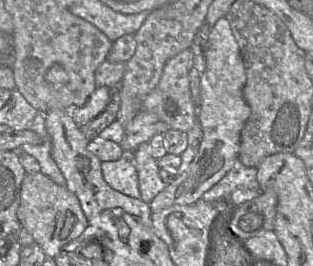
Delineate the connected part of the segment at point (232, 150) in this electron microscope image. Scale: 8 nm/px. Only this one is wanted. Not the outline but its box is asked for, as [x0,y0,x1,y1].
[150,18,251,213]

